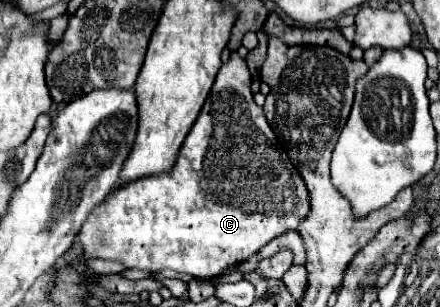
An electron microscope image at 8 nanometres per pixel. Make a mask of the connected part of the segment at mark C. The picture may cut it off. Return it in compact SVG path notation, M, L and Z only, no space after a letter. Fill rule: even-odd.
M233 52L229 62L221 66L211 94L207 96L201 114L189 130L179 154L191 160L195 172L177 158L169 172L127 182L121 188L113 190L97 208L93 208L93 212L81 226L81 232L77 234L77 240L83 246L87 258L113 260L121 262L125 268L151 272L169 268L175 272L191 274L197 280L213 280L225 274L229 268L257 254L259 248L273 238L289 230L297 232L299 222L303 222L311 210L309 190L303 182L303 176L289 160L285 148L277 146L275 132L265 120L263 108L253 102L251 74L245 60L239 58L237 52Z

